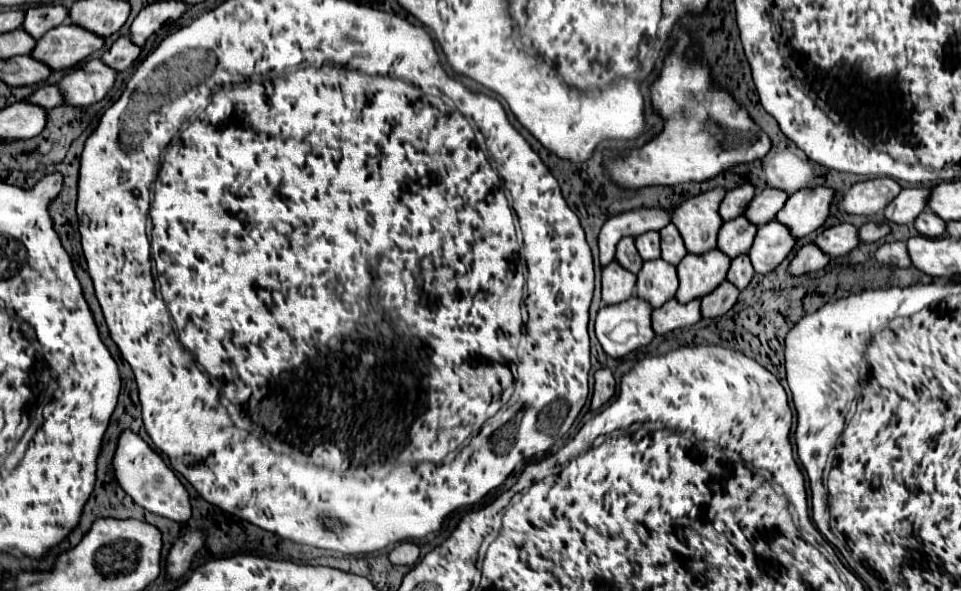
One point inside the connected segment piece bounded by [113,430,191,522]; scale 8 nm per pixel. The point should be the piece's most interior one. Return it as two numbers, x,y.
141,472

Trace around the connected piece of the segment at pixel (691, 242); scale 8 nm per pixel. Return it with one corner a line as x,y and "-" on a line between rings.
715,188
689,198
673,210
671,222
677,226
689,254
705,254
715,248
717,230
721,228
717,206
721,204
723,196
725,190

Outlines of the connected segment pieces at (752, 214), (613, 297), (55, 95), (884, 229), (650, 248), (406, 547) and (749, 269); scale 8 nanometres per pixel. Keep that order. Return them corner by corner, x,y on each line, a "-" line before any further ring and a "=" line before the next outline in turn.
767,188
759,194
753,196
753,200
749,202
747,210
745,210
745,218
755,224
755,226
761,226
761,224
767,224
769,220
775,218
777,210
781,210
783,202
787,202
787,194
783,190
773,190
773,188
=
611,262
603,268
603,280
601,280
601,302
603,306
625,302
635,292
637,276
629,274
629,270
617,266
617,262
=
41,86
33,94
29,94
25,98
25,102
49,110
49,108
55,108
61,104
61,96
59,96
59,90
55,86
=
867,222
859,228
857,236
859,236
859,242
861,244
869,244
869,242
877,242
881,240
883,236
889,234
889,224
873,224
873,222
=
645,232
635,238
635,248
641,254
643,260
655,260
661,256
659,248
659,234
657,232
=
401,542
389,552
389,560
399,566
413,566
419,558
419,546
411,542
=
747,254
741,256
741,258
731,260
731,268
727,272
727,280
733,286
737,286
739,290
743,290
743,288
747,288
747,284
751,282
751,278
753,278
753,266
751,266

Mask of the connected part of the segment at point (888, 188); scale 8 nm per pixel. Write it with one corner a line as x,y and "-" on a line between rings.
871,178
853,184
837,202
837,208
845,214
871,216
881,212
897,194
901,186
891,178

